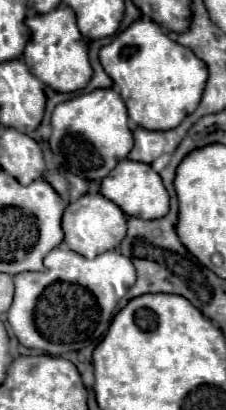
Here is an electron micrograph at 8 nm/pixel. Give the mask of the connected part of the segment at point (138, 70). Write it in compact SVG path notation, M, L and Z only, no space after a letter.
M137 19L121 35L99 51L105 73L119 87L127 105L129 119L143 129L173 129L201 101L207 83L207 65L191 53L191 49L171 41L163 29L151 19Z

